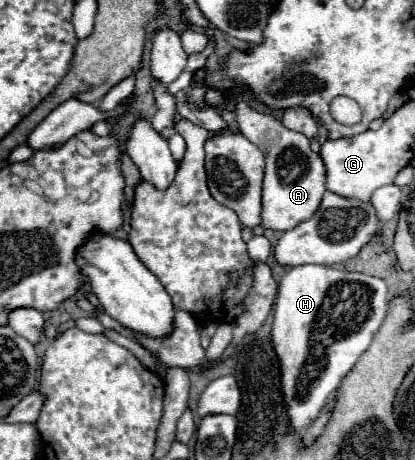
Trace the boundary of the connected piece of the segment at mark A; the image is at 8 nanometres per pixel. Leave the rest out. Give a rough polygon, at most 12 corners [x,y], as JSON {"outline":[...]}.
{"outline":[[233,90],[241,134],[265,154],[263,226],[293,230],[325,192],[309,138]]}

